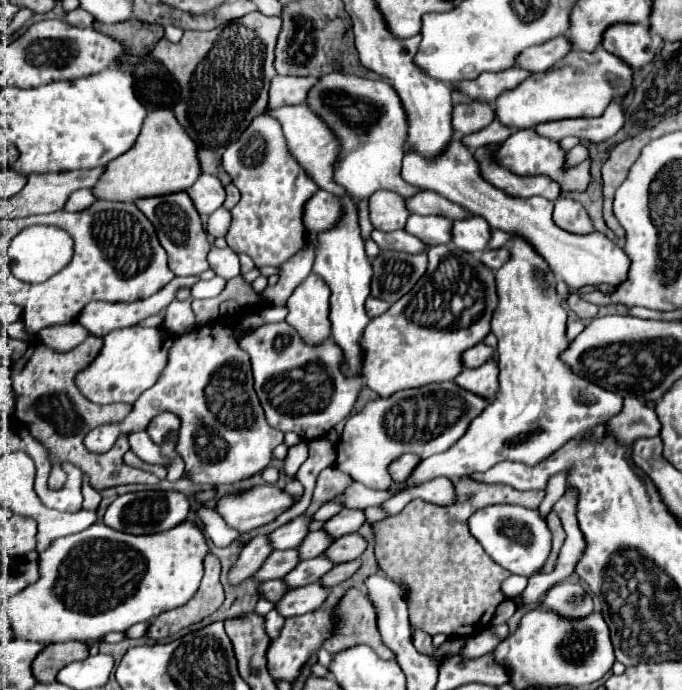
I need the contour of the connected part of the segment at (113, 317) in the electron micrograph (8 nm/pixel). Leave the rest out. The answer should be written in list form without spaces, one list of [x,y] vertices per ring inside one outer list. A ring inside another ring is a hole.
[[[196,276],[190,278],[174,278],[166,288],[156,292],[154,296],[138,302],[88,302],[78,314],[78,322],[94,336],[108,334],[114,328],[134,326],[136,322],[162,312],[172,300],[178,288],[190,288],[198,282]]]

